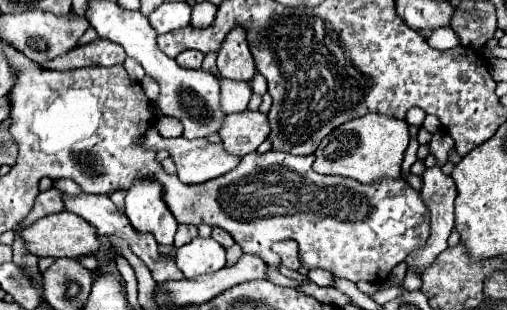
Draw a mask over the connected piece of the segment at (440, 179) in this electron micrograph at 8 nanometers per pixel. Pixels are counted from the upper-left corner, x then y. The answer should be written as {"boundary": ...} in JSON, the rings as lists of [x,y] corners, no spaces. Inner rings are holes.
{"boundary":[[[438,165],[432,169],[426,169],[422,175],[422,189],[420,195],[426,203],[426,207],[432,213],[432,231],[424,247],[412,251],[406,259],[406,265],[410,269],[416,269],[418,273],[424,273],[432,261],[448,247],[448,237],[454,227],[454,199],[456,199],[456,185],[452,177],[446,177]]]}

